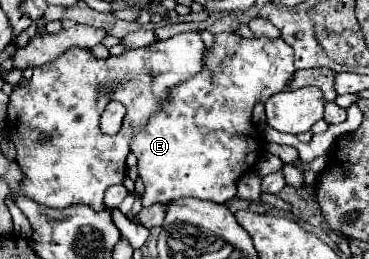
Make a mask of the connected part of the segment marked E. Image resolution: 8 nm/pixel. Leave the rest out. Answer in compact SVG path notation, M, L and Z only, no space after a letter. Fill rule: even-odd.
M218 33L216 47L206 51L206 67L194 79L176 87L168 101L162 105L150 123L138 131L134 143L130 145L132 153L138 157L138 173L144 181L142 203L160 203L160 201L176 201L182 197L208 199L214 203L228 203L236 195L238 179L250 171L262 157L262 139L258 129L252 125L252 109L258 101L266 101L274 93L280 93L290 75L294 75L294 51L292 47L276 37L276 39L238 39L234 33Z

